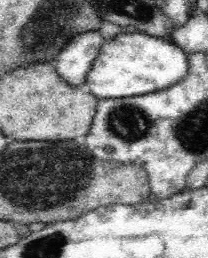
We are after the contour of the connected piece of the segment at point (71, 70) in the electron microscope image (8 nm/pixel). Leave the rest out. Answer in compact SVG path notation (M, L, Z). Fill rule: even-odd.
M81 29L68 36L55 54L59 75L71 84L84 84L87 69L103 41L98 29Z

